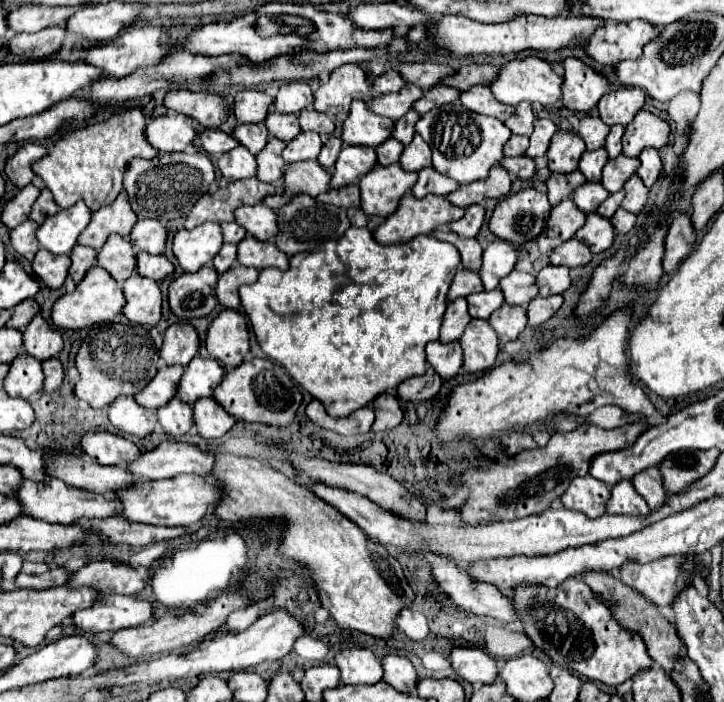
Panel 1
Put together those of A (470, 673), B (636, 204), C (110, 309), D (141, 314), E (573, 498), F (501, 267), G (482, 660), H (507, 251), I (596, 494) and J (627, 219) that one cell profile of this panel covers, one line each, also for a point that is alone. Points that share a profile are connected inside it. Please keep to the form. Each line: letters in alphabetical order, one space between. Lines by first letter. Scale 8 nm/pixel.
A G
B
C
D
E I
F H
J

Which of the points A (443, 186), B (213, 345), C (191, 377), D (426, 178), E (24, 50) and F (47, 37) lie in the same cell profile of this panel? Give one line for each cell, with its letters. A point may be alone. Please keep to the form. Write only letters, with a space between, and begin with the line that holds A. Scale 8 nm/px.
A D
B
C
E F

